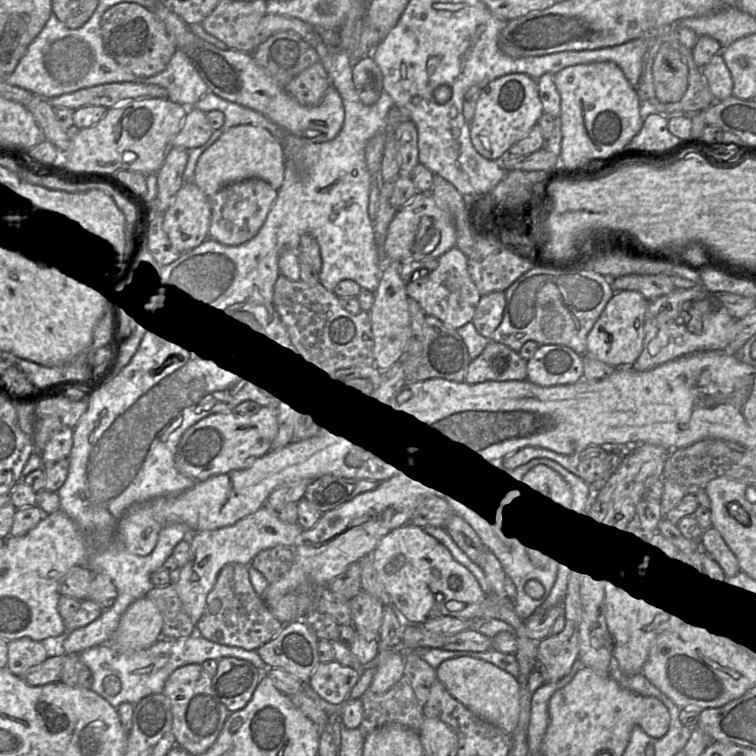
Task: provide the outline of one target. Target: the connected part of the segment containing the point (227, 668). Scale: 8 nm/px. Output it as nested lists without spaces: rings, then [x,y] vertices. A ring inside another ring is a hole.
[[[223,657],[218,660],[212,687],[220,701],[232,713],[248,704],[263,674],[249,661]]]

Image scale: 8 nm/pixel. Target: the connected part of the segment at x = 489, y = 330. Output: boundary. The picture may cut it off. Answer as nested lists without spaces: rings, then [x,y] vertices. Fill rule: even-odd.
[[[493,291],[481,295],[471,320],[477,332],[490,339],[502,320],[504,308],[504,291]]]

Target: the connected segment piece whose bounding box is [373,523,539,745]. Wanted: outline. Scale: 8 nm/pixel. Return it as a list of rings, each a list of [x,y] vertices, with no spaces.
[[[406,523],[384,536],[373,551],[373,566],[392,600],[392,606],[406,623],[422,624],[429,619],[450,615],[461,619],[500,619],[513,627],[517,640],[515,652],[519,673],[519,720],[512,733],[513,745],[525,742],[530,724],[532,695],[527,682],[535,667],[538,641],[528,635],[525,620],[514,609],[514,601],[493,604],[485,600],[486,593],[473,573],[459,563],[449,549],[428,534],[424,528]]]

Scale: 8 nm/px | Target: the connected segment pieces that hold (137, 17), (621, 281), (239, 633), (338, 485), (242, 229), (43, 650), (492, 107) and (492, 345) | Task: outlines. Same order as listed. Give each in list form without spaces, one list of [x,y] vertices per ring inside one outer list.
[[[120,3],[107,9],[101,19],[101,38],[106,53],[135,77],[151,77],[169,64],[176,46],[163,22],[153,10],[134,3]]]
[[[630,274],[610,280],[613,294],[614,292],[624,290],[638,291],[646,298],[647,301],[655,300],[656,298],[669,294],[675,290],[672,278],[665,274]]]
[[[240,563],[225,565],[208,594],[206,603],[204,613],[196,624],[196,632],[218,644],[257,650],[272,640],[285,625],[275,618],[264,598],[254,590],[248,565]]]
[[[327,474],[307,486],[304,498],[323,514],[375,488],[382,479],[355,479]]]
[[[245,179],[223,187],[209,197],[211,218],[208,238],[231,247],[246,243],[264,224],[276,197],[277,190],[260,179]]]
[[[21,638],[8,642],[7,669],[17,676],[50,657],[50,647],[44,642]]]
[[[523,73],[498,77],[481,88],[473,118],[469,123],[471,143],[484,158],[500,161],[516,142],[537,125],[542,113],[535,79]]]
[[[489,340],[482,353],[470,361],[463,382],[477,384],[485,381],[525,380],[526,364],[517,351]]]

